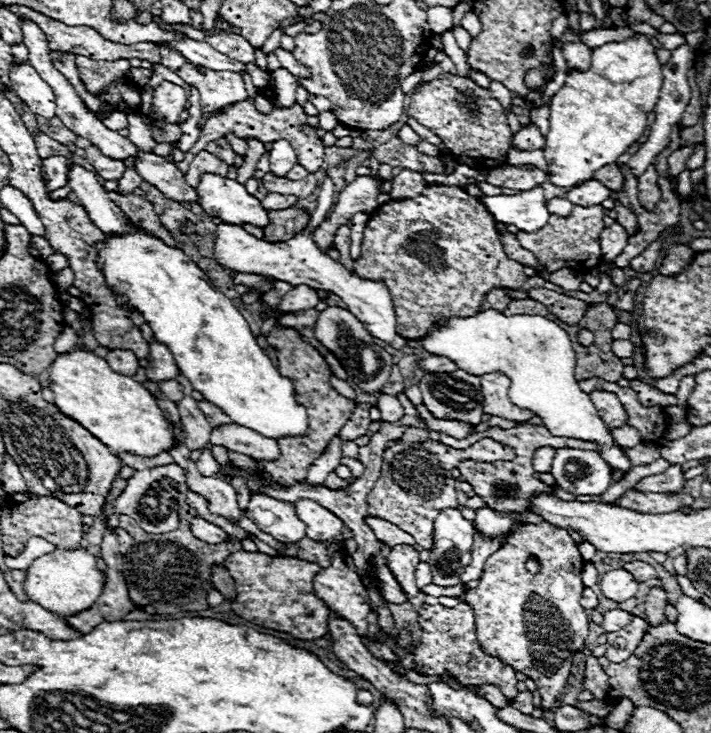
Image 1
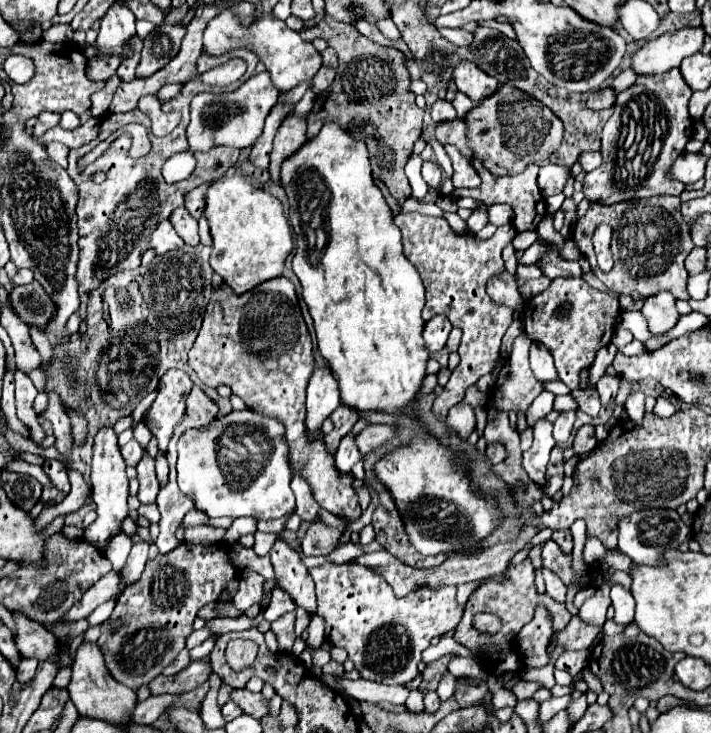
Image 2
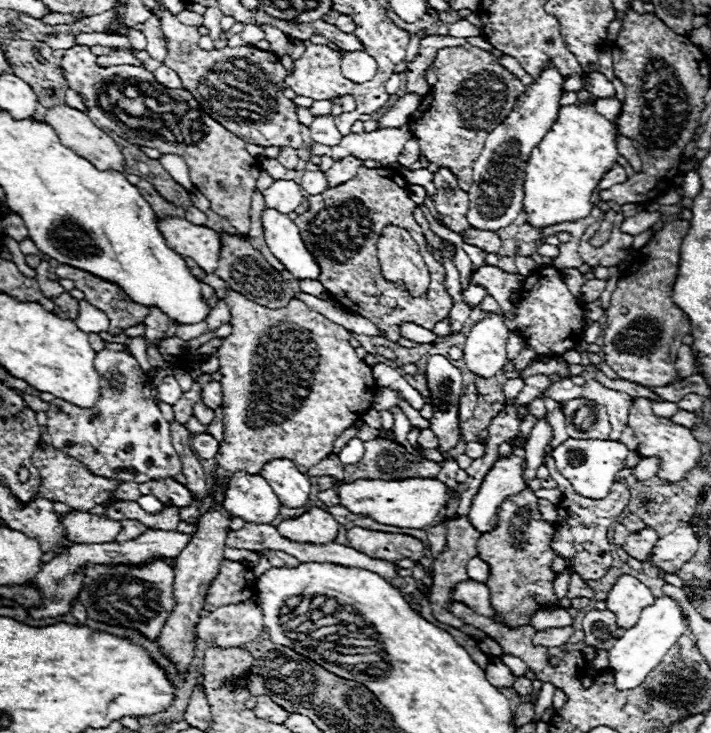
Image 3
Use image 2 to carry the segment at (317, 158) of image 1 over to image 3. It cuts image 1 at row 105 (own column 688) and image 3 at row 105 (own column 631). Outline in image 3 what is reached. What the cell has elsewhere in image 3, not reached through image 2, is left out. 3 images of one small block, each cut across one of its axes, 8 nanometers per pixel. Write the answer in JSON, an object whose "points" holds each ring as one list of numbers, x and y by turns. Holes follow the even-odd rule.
{"points":[[168,10,162,12,162,32,166,36,168,56,166,66,172,68,184,88,200,102,200,108,208,112,216,122,244,138,246,142,260,146,290,146,300,148,302,134,300,122,294,110,294,102,284,96,284,66,272,52,258,50,254,46,200,50,200,32,194,26,182,24]]}

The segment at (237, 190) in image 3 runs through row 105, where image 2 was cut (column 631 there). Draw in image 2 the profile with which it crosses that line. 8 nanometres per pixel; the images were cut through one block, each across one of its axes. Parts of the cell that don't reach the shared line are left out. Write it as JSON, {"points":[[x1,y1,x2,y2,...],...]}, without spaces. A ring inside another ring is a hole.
{"points":[[678,68,662,74,662,76,638,76,638,80,626,88,624,92,618,94,616,104,614,104,614,114,606,122,602,130,602,166,584,178,584,194,590,202,602,200,604,204,614,204,622,200,638,200,638,198,648,198,656,194,674,194,680,196,684,190,682,182,668,180,666,170,670,164,684,152,686,142,692,138,692,126,694,120,688,114,688,100,692,96,690,86,686,80,682,80,682,74]]}

